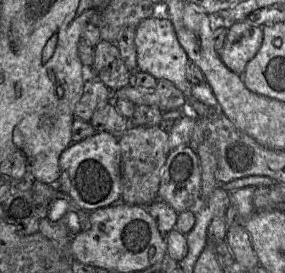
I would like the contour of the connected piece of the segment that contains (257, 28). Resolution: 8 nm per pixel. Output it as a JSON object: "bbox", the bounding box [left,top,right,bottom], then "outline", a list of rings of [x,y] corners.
{"bbox":[220,21,263,77],"outline":[[[238,21],[229,27],[220,58],[234,73],[242,77],[250,60],[263,43],[263,26],[253,22]]]}

